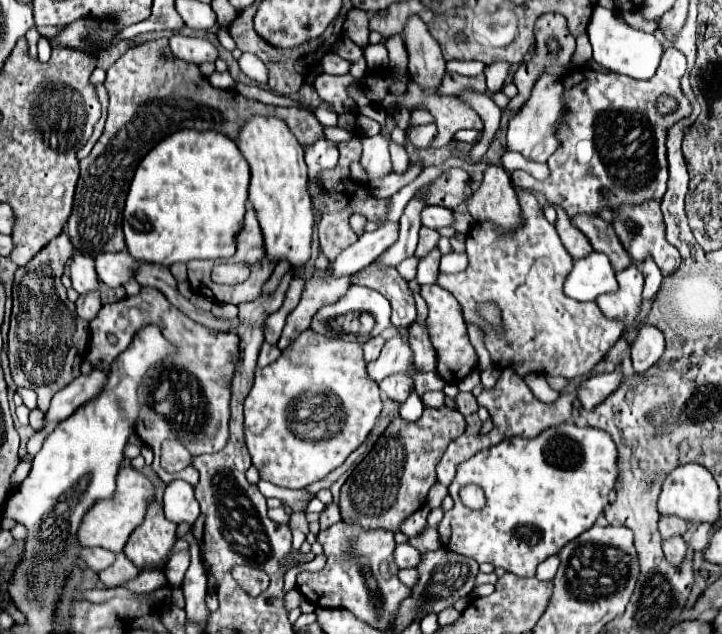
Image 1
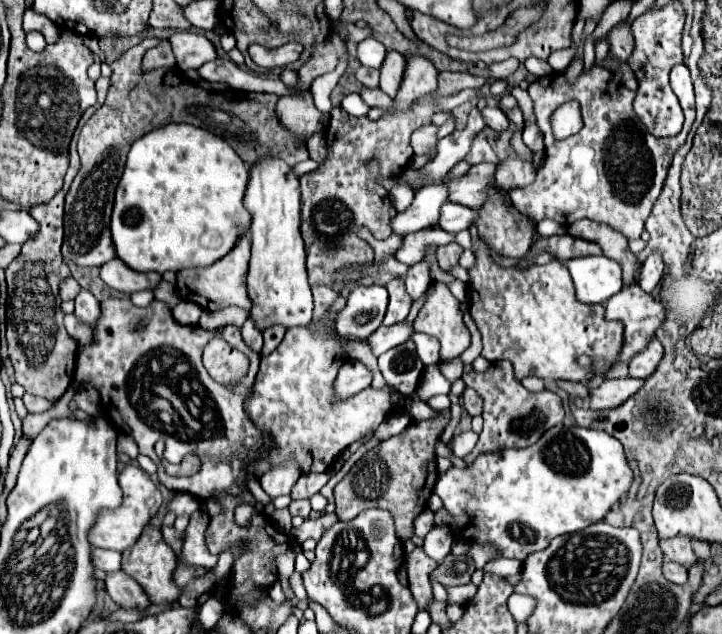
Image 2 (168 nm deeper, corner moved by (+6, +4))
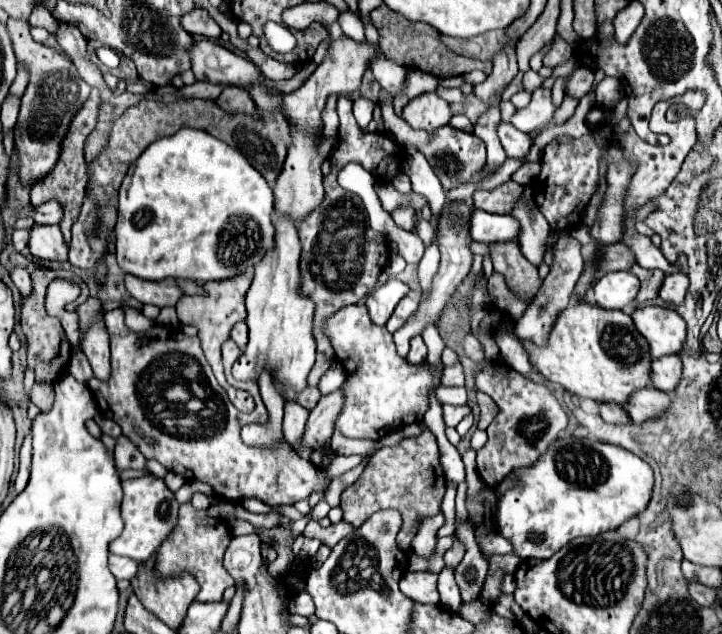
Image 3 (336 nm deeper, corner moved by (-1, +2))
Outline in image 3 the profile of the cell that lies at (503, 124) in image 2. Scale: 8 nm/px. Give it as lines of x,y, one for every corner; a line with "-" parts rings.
501,123
497,134
507,157
523,161
532,146
532,139
528,134
517,131
511,123

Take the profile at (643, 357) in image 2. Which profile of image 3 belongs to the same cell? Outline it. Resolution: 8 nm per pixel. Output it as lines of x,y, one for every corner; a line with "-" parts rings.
665,355
665,357
653,359
651,379
653,379
655,389
661,389
665,393
673,393
675,385
679,385
679,377
681,377
679,355

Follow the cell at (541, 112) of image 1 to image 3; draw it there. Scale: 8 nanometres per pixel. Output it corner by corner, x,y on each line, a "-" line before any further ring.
525,187
523,199
519,201
519,205
511,211
511,215
521,223
521,235
519,235
519,247
521,253
533,263
533,265
541,265
543,263
543,255
545,255
545,245
547,245
547,237
551,233
549,223
545,221
545,217
539,213
537,207
527,207
527,201
531,199
531,189

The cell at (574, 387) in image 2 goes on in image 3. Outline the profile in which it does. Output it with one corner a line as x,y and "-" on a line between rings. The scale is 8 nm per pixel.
599,403
599,413
607,423
615,423
615,425
625,425
631,419
627,417
627,411
619,405
607,405
607,403

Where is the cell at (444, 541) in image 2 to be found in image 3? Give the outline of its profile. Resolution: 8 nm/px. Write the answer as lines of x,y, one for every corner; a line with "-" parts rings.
443,569
443,571
439,573
437,591
439,591
439,597
441,597
441,605
443,605
447,611
451,611
451,613
457,613
463,601
461,601
459,587
457,587
457,583
455,583
453,571
449,571
449,569

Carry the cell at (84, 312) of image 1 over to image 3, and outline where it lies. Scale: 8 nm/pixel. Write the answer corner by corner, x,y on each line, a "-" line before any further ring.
83,353
71,357
69,373
71,373
79,383
85,383
85,385
87,385
87,381
93,377
93,371
91,371
91,367
89,367
89,361
87,361
87,357
85,357

